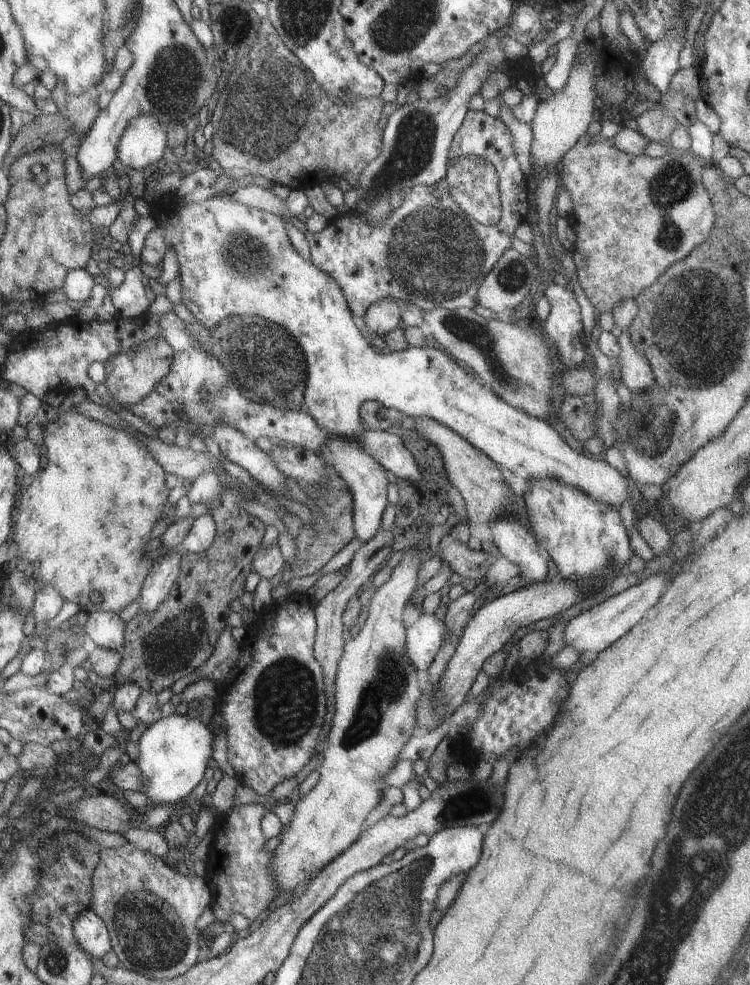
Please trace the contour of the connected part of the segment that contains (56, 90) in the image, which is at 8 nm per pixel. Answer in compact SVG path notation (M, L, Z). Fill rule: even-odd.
M58 82L51 90L51 97L59 109L58 112L68 117L73 124L70 133L82 133L85 137L94 119L98 116L98 97L101 88L98 84L88 87L84 92L70 94L63 82Z

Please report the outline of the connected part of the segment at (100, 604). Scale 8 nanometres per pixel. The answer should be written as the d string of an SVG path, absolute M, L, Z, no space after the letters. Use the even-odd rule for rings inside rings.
M64 409L56 421L42 426L42 429L47 448L48 466L42 472L40 471L32 476L34 481L30 486L24 488L19 498L19 507L15 518L15 533L12 535L12 540L18 543L18 560L22 559L25 563L39 562L43 568L43 577L45 578L43 584L54 585L55 589L66 601L78 603L82 610L88 613L94 611L119 613L130 602L139 600L144 579L148 576L151 566L156 562L156 560L148 560L148 552L144 552L144 546L146 546L146 542L151 540L150 532L152 532L156 520L160 518L164 505L167 504L170 490L166 487L165 470L160 466L159 462L154 460L147 446L122 427L112 428L104 423L89 419L83 414L68 412L67 409Z

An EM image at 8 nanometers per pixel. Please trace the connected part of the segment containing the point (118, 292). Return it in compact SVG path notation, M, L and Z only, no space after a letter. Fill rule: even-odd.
M140 267L129 269L120 287L109 291L117 315L133 319L148 313L151 303L146 295L146 279L142 274Z

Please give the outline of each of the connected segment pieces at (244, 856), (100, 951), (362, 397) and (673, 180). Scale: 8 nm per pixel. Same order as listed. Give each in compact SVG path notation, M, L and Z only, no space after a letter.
M250 803L243 805L233 805L228 811L228 815L217 822L214 826L214 838L211 849L206 859L206 868L204 878L208 883L211 892L210 907L216 915L217 924L228 926L228 916L237 912L254 922L266 908L272 908L272 900L279 894L275 890L273 881L273 871L271 870L273 852L269 853L264 850L264 843L267 841L262 834L261 820L266 810L260 803Z
M92 909L78 914L74 919L73 929L79 945L92 957L101 959L111 949L106 923Z
M232 191L222 193L222 195L214 195L205 201L186 204L179 200L176 193L164 194L158 201L154 201L153 203L146 200L153 216L155 216L156 213L166 216L166 224L162 226L159 224L159 220L157 220L157 227L154 227L154 229L146 235L144 247L141 252L141 263L156 268L162 268L162 261L164 260L164 256L166 256L165 252L168 250L168 247L172 248L172 250L176 252L179 262L182 303L186 306L190 313L194 314L198 322L205 325L207 328L210 328L210 326L216 326L216 324L218 324L222 319L231 317L232 315L258 314L258 316L266 318L266 320L270 320L272 324L283 326L283 328L286 329L287 332L290 332L295 340L299 342L299 346L303 350L307 360L307 379L303 402L306 403L306 406L308 406L306 410L308 410L308 414L310 414L310 416L318 423L318 426L329 431L329 441L319 450L319 454L322 456L326 465L330 465L337 470L337 473L346 481L346 484L351 490L353 496L353 523L356 538L360 538L360 540L368 542L371 538L374 538L376 533L380 530L382 514L386 506L389 505L386 499L386 488L388 488L388 483L390 483L390 480L392 479L389 472L374 457L371 457L371 454L367 450L364 450L355 441L357 434L365 430L362 426L361 416L359 415L359 408L362 406L364 401L378 401L388 408L398 408L414 419L430 417L435 421L441 422L444 426L447 426L449 429L454 430L455 433L462 436L464 440L467 440L476 448L479 448L496 464L500 464L500 466L508 468L510 472L513 472L516 476L522 478L522 480L533 482L534 479L555 478L559 481L565 482L567 485L572 485L583 490L583 493L589 494L591 499L594 499L595 501L600 501L619 509L626 498L633 498L635 502L634 506L637 507L640 498L642 498L642 494L639 491L638 484L634 480L628 482L628 480L623 477L624 474L622 474L617 467L614 467L603 457L593 457L571 447L569 443L560 437L560 434L544 419L530 416L527 412L509 405L504 399L501 399L496 393L493 393L488 386L480 385L480 383L475 380L470 373L465 373L464 369L462 369L462 367L456 363L455 359L447 353L441 352L439 349L433 347L429 348L426 346L409 346L406 350L394 351L393 353L390 352L388 354L381 353L379 350L375 349L368 338L364 336L359 322L354 318L352 311L344 298L342 290L340 290L338 283L330 276L330 273L326 274L323 270L314 266L312 260L304 259L300 256L296 249L294 249L294 246L286 233L283 218L262 209L250 208L249 206L243 205L237 200L231 199L231 194Z
M587 132L561 158L563 186L573 200L576 217L576 251L571 255L577 268L577 280L600 315L612 312L618 301L636 299L638 293L650 286L671 264L687 257L695 246L708 238L716 215L708 186L702 178L706 165L690 151L675 151L656 159L645 154L636 156L620 150L612 138Z

